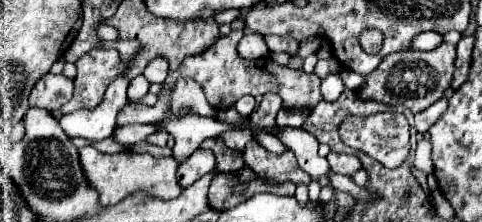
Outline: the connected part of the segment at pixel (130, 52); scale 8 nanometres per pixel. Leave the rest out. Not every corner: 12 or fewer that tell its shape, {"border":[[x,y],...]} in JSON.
{"border":[[102,41],[100,48],[113,48],[122,58],[138,52],[136,42]]}

